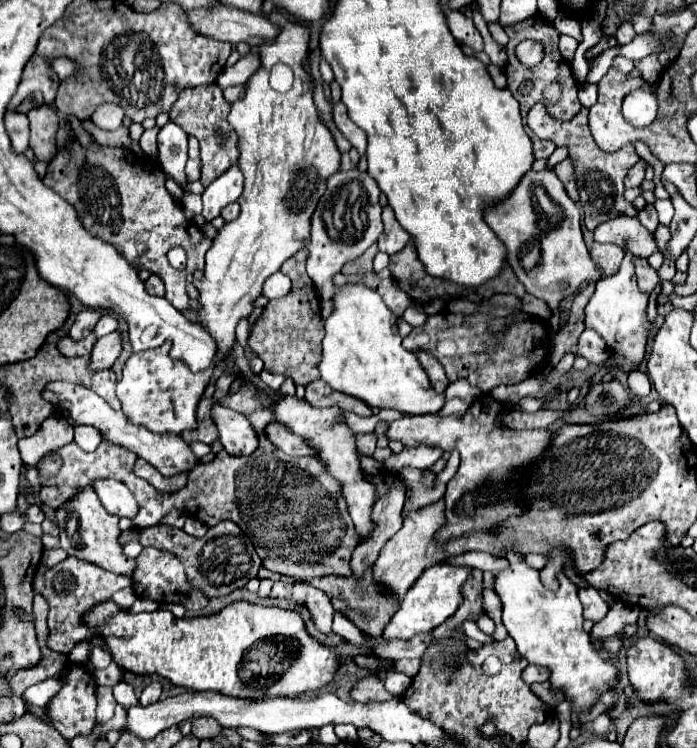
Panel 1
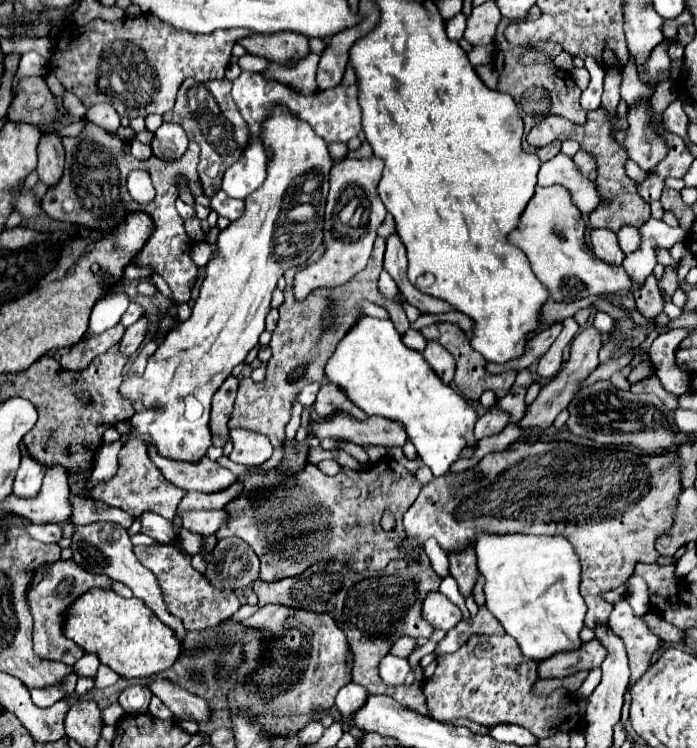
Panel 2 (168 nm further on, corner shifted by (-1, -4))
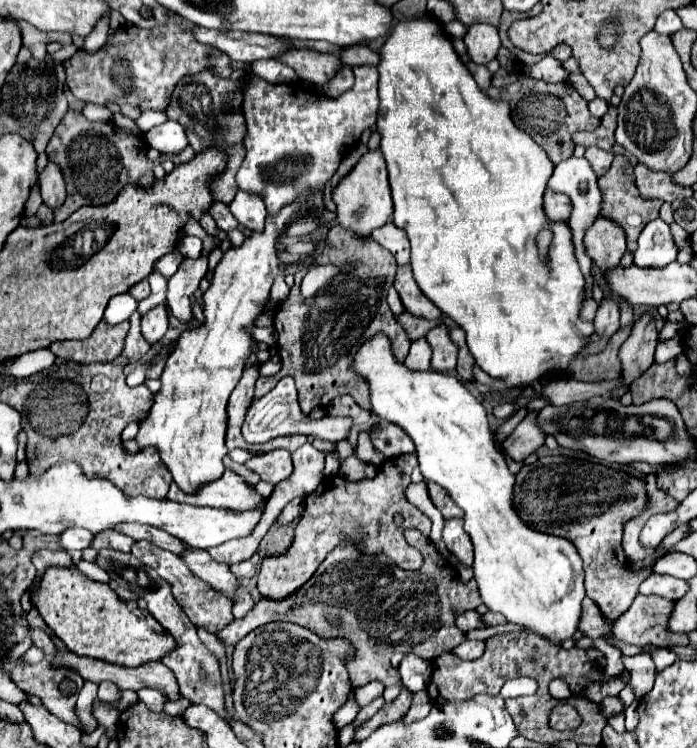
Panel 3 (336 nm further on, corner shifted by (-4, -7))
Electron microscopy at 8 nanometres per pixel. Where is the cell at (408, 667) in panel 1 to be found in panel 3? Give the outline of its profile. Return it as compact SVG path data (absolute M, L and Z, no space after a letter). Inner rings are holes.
M466 640L466 642L462 642L460 646L456 646L456 648L452 650L452 654L458 656L458 658L474 660L474 658L482 656L482 650L484 650L484 642L482 642L482 640Z

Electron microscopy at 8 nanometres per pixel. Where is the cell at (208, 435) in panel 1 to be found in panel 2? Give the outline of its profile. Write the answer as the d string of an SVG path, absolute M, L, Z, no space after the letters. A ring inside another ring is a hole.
M229 377L221 389L213 397L213 409L211 409L211 433L213 433L213 445L223 447L229 439L229 419L233 413L233 401L237 395L239 379Z

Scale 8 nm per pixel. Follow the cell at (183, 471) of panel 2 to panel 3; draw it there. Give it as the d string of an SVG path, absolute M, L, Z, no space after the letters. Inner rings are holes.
M224 470L222 478L202 484L194 494L182 494L180 486L172 482L166 498L174 502L186 502L192 506L212 506L240 512L256 508L264 500L244 478L240 478L232 470Z

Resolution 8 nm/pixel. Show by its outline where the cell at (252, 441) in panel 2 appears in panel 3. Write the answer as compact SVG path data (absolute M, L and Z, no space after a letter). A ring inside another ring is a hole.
M272 448L268 452L256 452L252 458L244 462L246 468L254 470L262 480L278 484L286 480L292 472L292 460L290 452L284 448Z

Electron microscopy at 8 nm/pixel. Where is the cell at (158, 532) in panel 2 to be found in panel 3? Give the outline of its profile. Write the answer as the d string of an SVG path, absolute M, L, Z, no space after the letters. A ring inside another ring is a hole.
M186 546L184 552L180 554L180 558L196 578L204 580L214 590L222 590L228 598L232 598L234 590L240 586L240 582L234 578L234 574L230 574L228 566L212 560L206 550Z

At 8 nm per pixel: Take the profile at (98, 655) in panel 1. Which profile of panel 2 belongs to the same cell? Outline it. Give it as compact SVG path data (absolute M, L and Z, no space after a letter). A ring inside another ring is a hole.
M99 665L97 675L95 675L95 687L105 689L105 687L113 685L117 679L119 679L119 675L115 671L111 671L107 665Z

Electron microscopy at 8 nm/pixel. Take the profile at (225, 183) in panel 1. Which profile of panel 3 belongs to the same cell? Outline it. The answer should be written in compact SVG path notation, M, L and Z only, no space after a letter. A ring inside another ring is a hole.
M356 66L354 68L356 84L348 92L340 94L338 98L326 98L310 88L296 86L296 84L270 84L256 74L250 74L248 84L244 88L244 102L242 114L246 118L246 158L236 172L238 190L246 190L258 194L270 214L276 214L282 206L294 202L304 190L324 188L324 184L334 176L338 170L346 150L354 146L360 134L376 124L378 112L378 70L374 66Z

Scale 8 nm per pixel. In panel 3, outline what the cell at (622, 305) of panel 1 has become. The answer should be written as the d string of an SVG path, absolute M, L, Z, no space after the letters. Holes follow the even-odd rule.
M660 218L648 222L638 238L634 264L640 268L662 268L676 260L678 248L672 240L670 226Z

